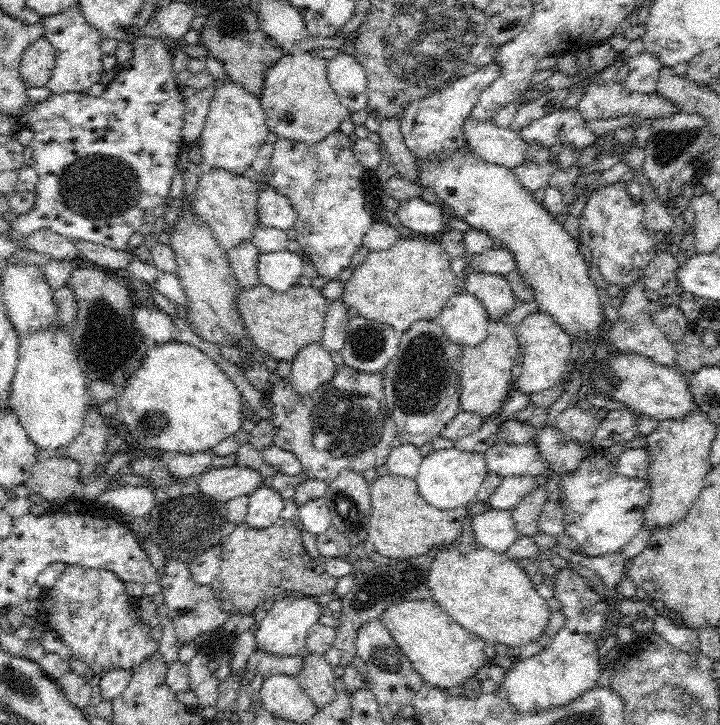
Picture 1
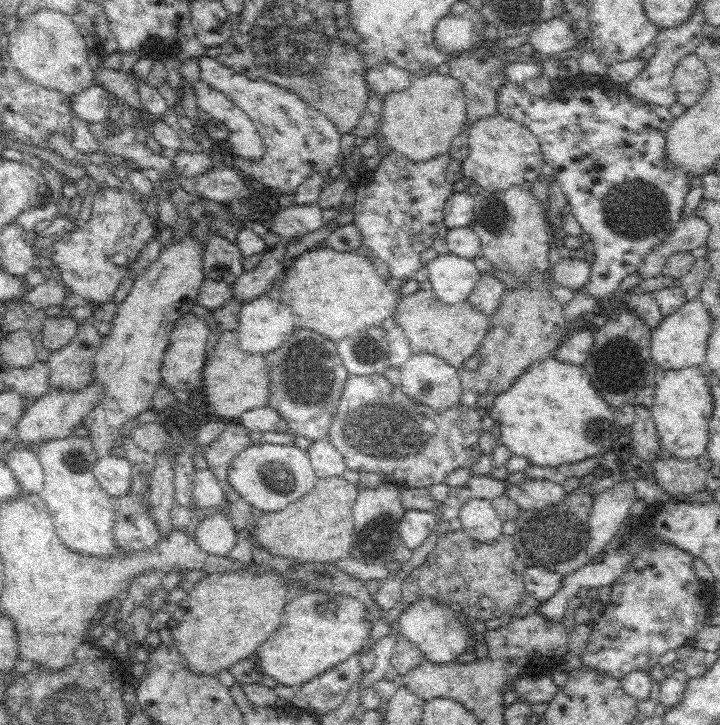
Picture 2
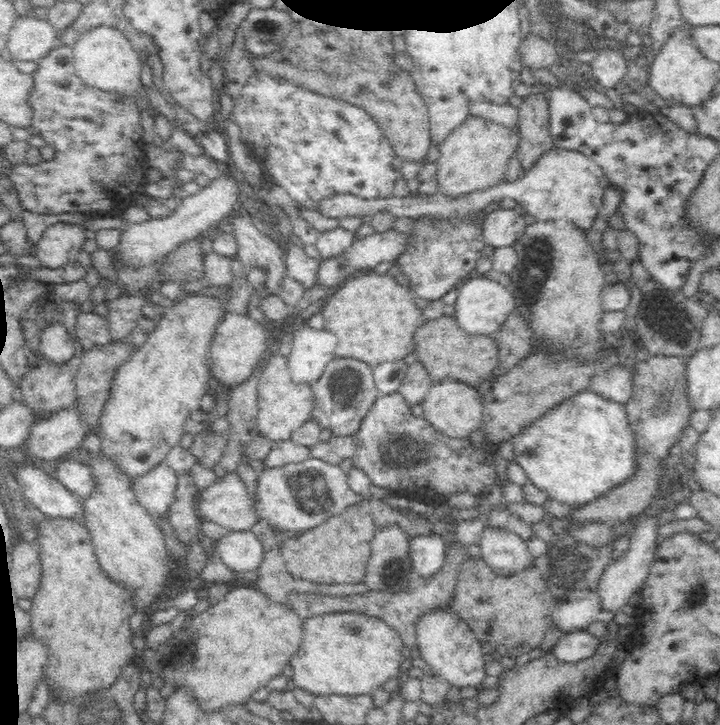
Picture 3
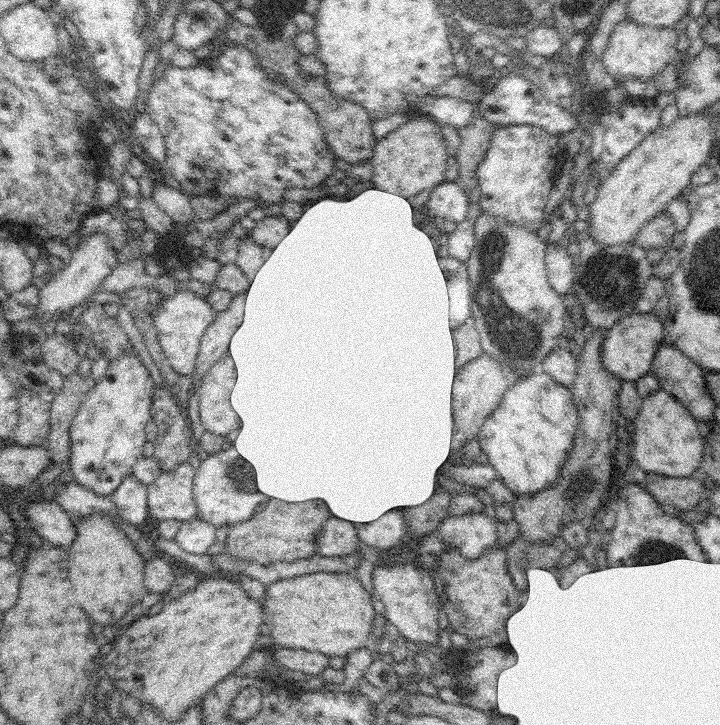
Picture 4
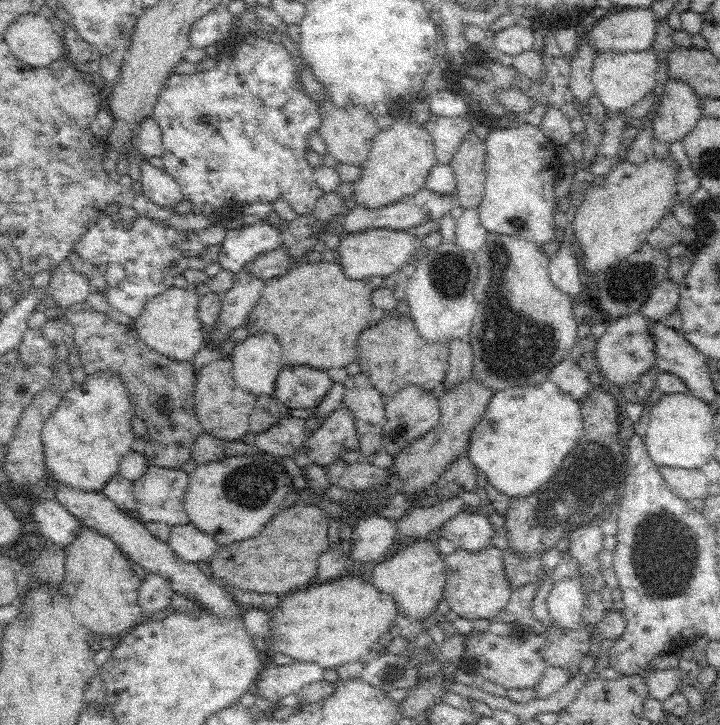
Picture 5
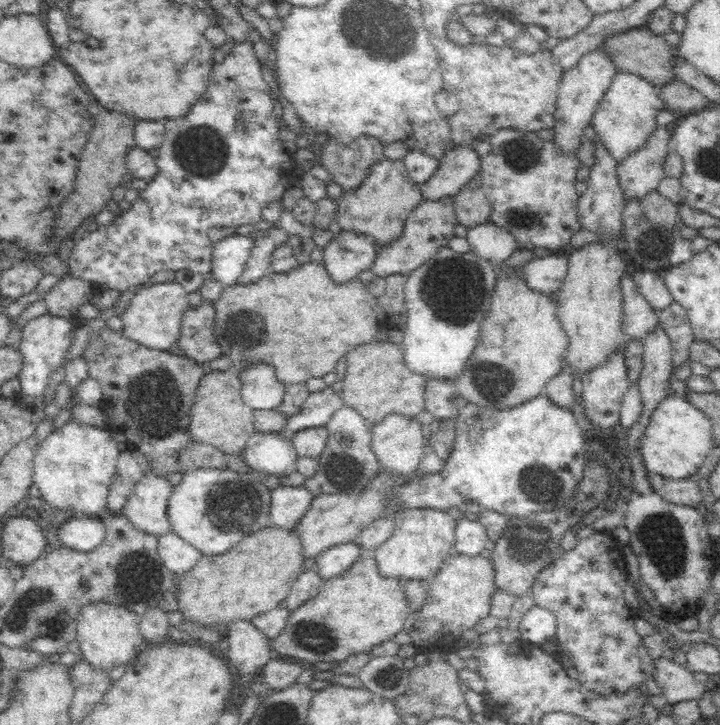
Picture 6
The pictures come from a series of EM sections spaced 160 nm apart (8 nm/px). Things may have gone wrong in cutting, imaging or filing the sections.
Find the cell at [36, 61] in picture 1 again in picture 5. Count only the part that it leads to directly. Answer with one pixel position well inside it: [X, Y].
[681, 109]

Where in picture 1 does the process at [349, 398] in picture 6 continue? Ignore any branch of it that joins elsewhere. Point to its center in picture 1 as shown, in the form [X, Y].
[277, 324]

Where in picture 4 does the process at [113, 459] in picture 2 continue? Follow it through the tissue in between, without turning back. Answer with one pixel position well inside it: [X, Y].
[131, 500]

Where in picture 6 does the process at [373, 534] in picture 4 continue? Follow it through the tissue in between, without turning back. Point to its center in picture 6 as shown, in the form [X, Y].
[340, 559]

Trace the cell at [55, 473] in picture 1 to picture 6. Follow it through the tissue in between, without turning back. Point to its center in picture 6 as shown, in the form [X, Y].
[687, 492]

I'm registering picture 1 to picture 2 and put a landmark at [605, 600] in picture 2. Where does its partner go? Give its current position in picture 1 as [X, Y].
[139, 596]

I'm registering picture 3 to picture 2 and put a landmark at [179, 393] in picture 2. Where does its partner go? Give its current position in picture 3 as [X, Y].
[227, 405]

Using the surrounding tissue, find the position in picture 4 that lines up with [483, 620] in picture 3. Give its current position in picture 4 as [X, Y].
[449, 597]

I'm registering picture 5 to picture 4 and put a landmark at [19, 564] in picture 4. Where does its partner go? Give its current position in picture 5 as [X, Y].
[9, 553]

